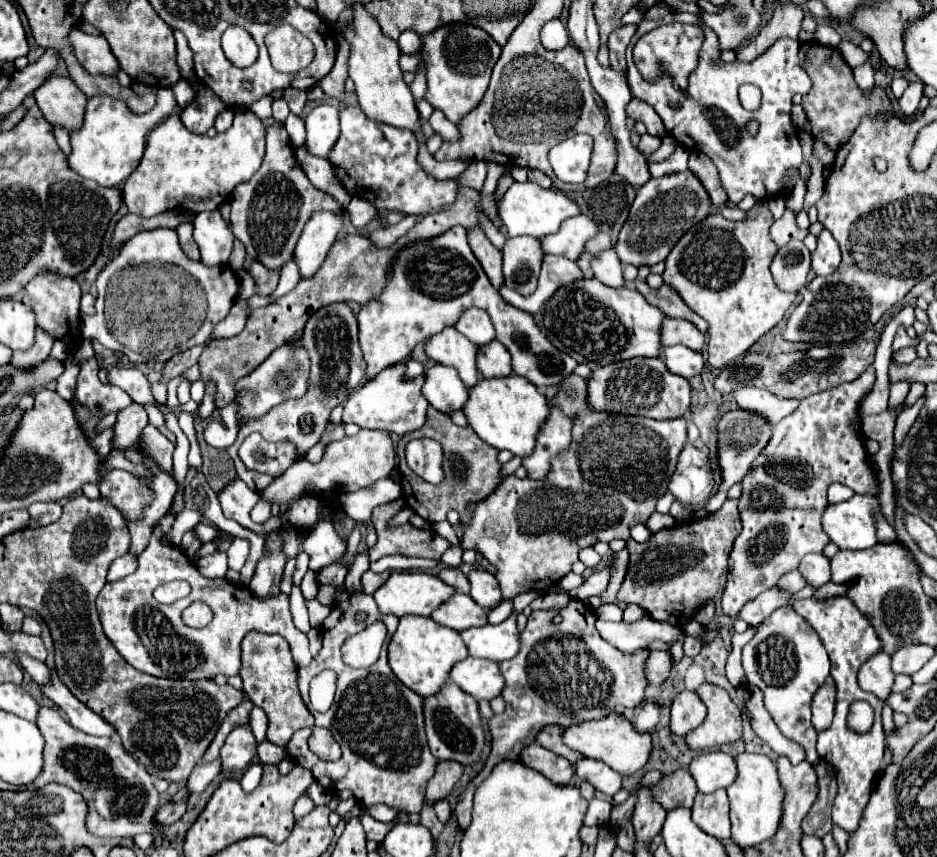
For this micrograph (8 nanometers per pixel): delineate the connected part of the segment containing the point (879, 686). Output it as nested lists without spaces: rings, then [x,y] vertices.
[[[886,653],[874,655],[860,667],[858,683],[864,691],[878,695],[878,699],[886,699],[892,693],[894,673],[890,669],[890,657]]]

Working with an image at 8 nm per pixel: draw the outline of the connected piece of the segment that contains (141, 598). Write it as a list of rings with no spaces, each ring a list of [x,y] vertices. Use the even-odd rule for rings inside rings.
[[[162,525],[154,527],[154,533],[150,537],[148,547],[138,555],[138,569],[124,577],[118,579],[114,583],[106,583],[104,589],[98,595],[96,601],[98,607],[98,615],[100,615],[100,623],[102,629],[106,633],[106,637],[112,641],[112,645],[118,649],[118,653],[138,671],[154,675],[154,677],[168,677],[168,679],[212,679],[214,675],[222,673],[222,675],[236,675],[240,669],[240,643],[244,639],[246,633],[250,631],[260,631],[260,633],[278,633],[282,635],[292,649],[292,656],[298,667],[308,667],[312,661],[312,655],[308,651],[308,637],[298,631],[294,627],[290,609],[288,609],[288,599],[280,597],[270,597],[270,599],[254,599],[254,595],[250,595],[250,591],[246,587],[240,585],[232,585],[226,579],[206,579],[198,573],[196,565],[182,555],[182,551],[178,547],[168,545],[166,541],[162,541]],[[174,579],[186,579],[192,585],[192,591],[188,597],[172,603],[172,605],[162,605],[158,603],[152,593],[158,585],[174,581]],[[194,601],[202,601],[206,603],[212,611],[214,611],[214,619],[210,625],[202,627],[202,629],[190,629],[182,623],[182,611],[194,603]]]

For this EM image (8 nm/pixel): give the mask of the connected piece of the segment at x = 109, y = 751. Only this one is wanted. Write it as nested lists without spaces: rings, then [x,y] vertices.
[[[40,707],[36,725],[44,737],[44,769],[38,775],[36,781],[28,785],[28,789],[40,789],[48,783],[60,783],[76,793],[80,793],[90,809],[88,815],[88,831],[98,837],[110,837],[110,839],[124,839],[124,837],[134,837],[138,833],[154,833],[156,823],[154,823],[154,811],[158,805],[158,793],[152,785],[152,777],[146,773],[142,765],[136,763],[134,757],[130,757],[124,749],[122,743],[112,739],[112,737],[92,737],[86,735],[78,729],[74,729],[68,721],[54,708]]]

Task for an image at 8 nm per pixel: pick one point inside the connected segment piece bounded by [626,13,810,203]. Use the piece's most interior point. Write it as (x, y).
(711, 119)

